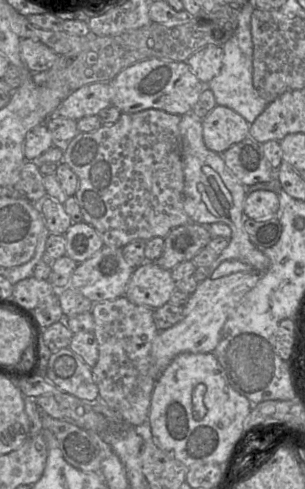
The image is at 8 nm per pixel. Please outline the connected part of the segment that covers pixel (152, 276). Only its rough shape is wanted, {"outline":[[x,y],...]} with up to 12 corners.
{"outline":[[146,261],[134,268],[124,296],[156,309],[168,303],[170,270]]}

